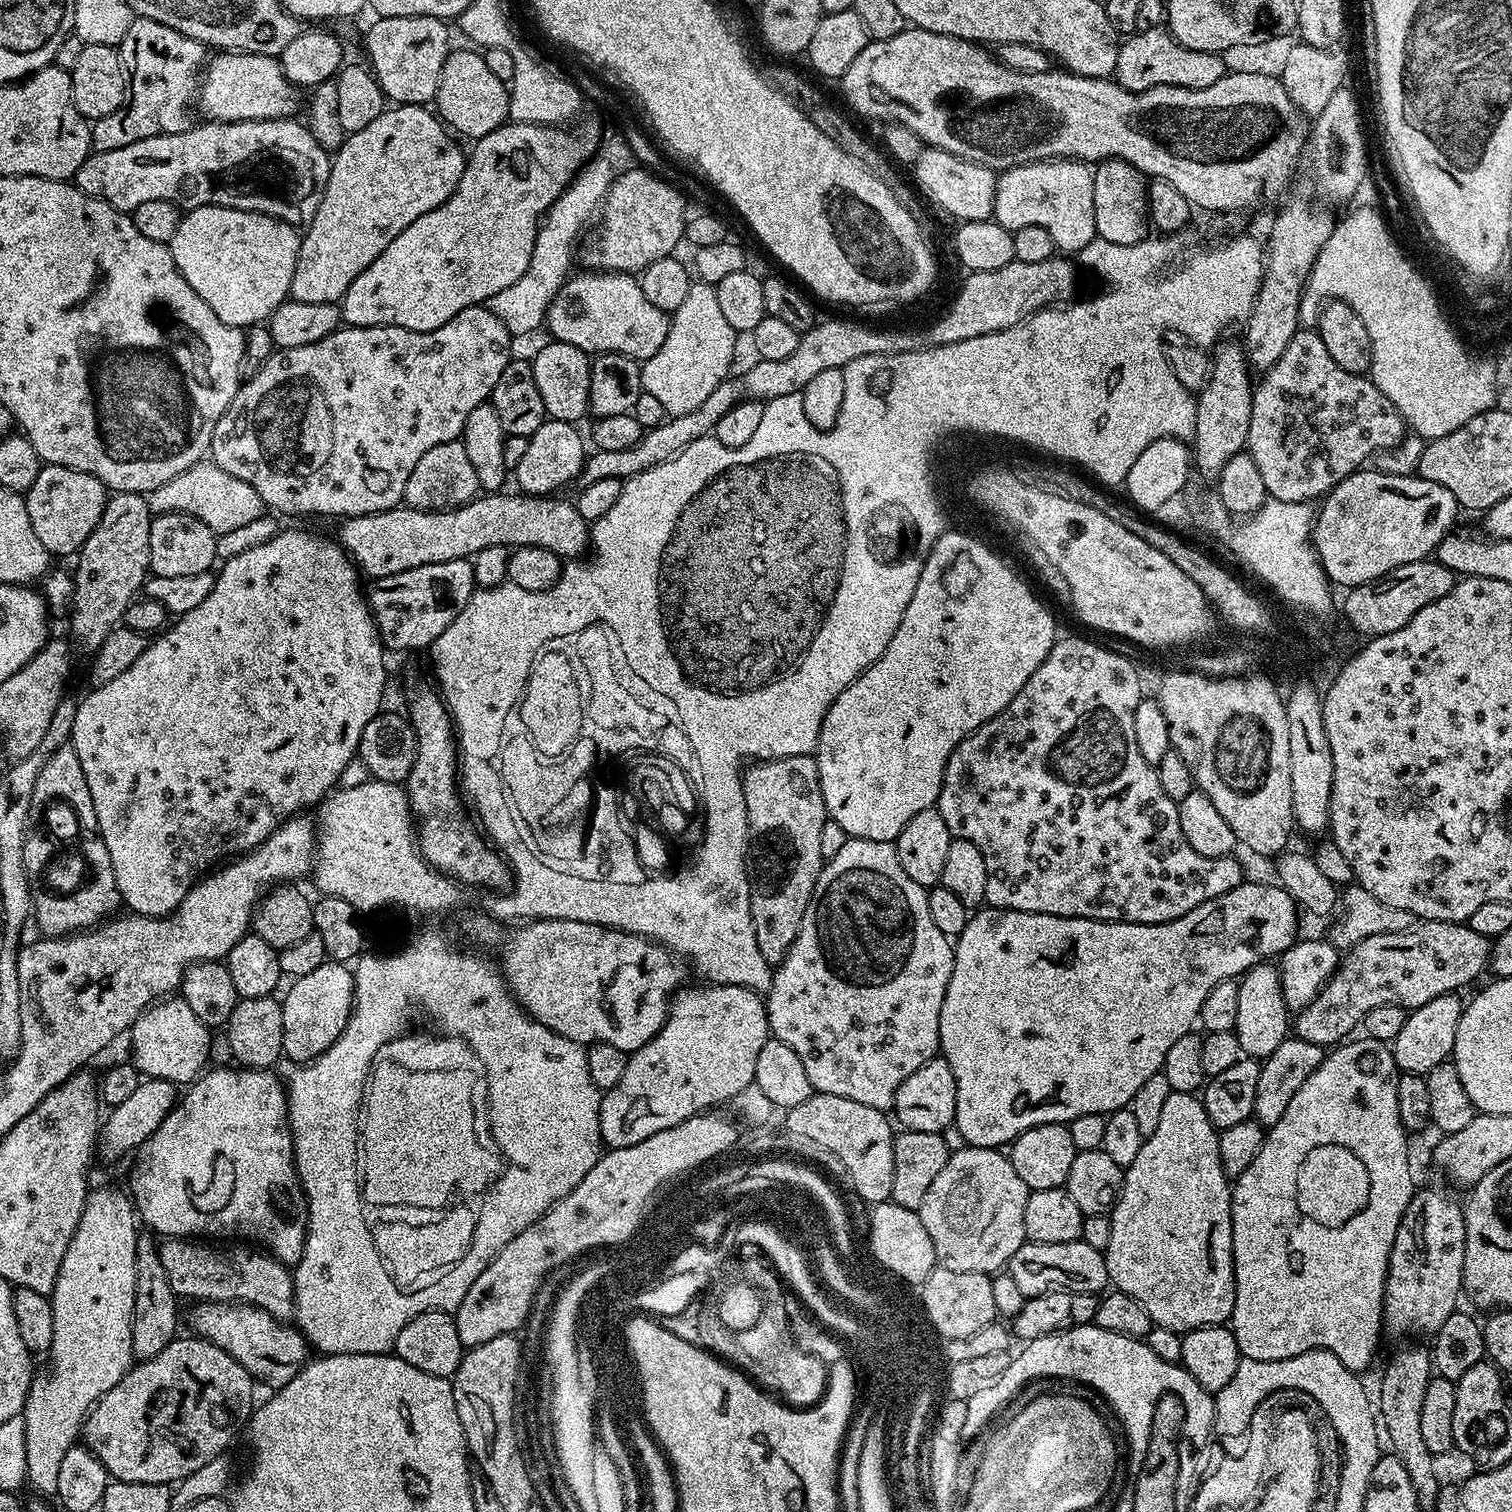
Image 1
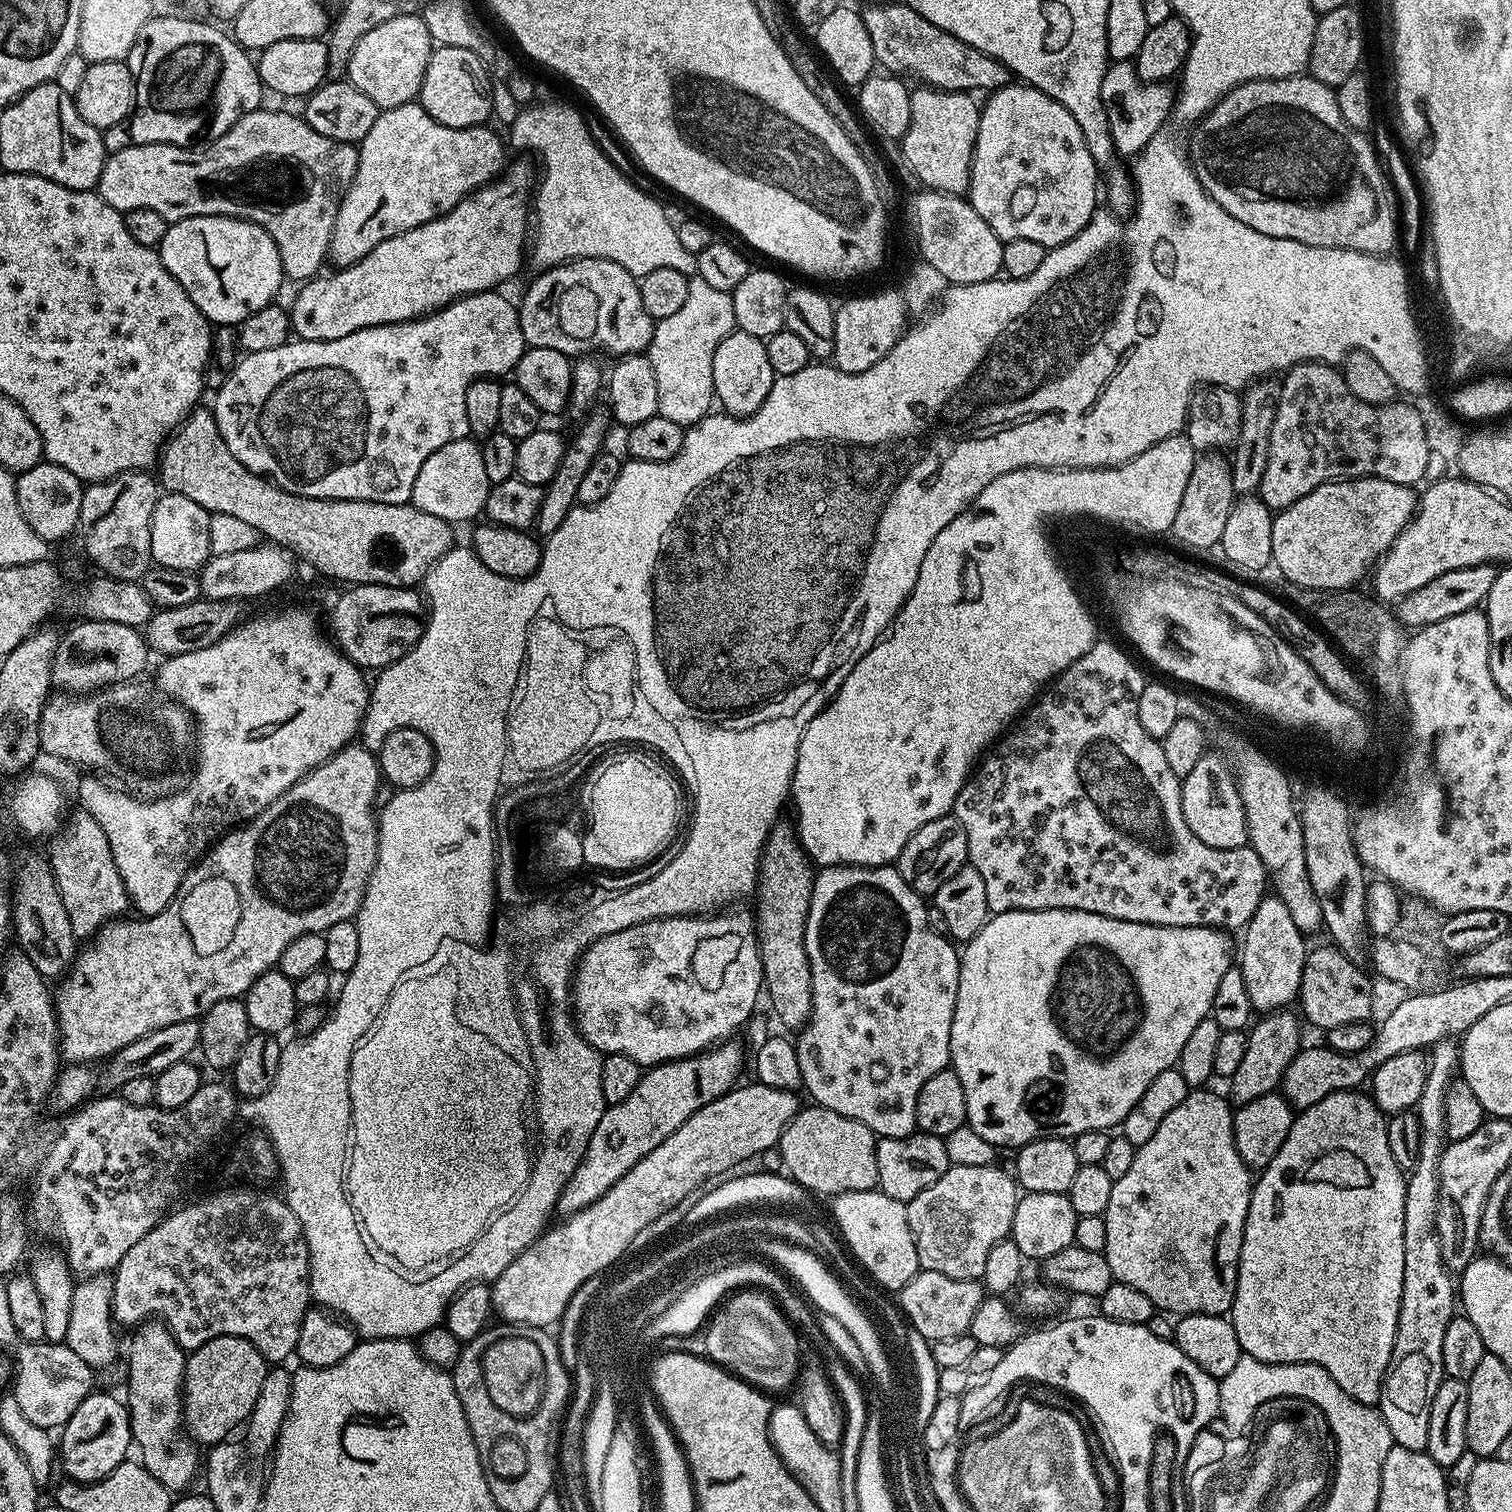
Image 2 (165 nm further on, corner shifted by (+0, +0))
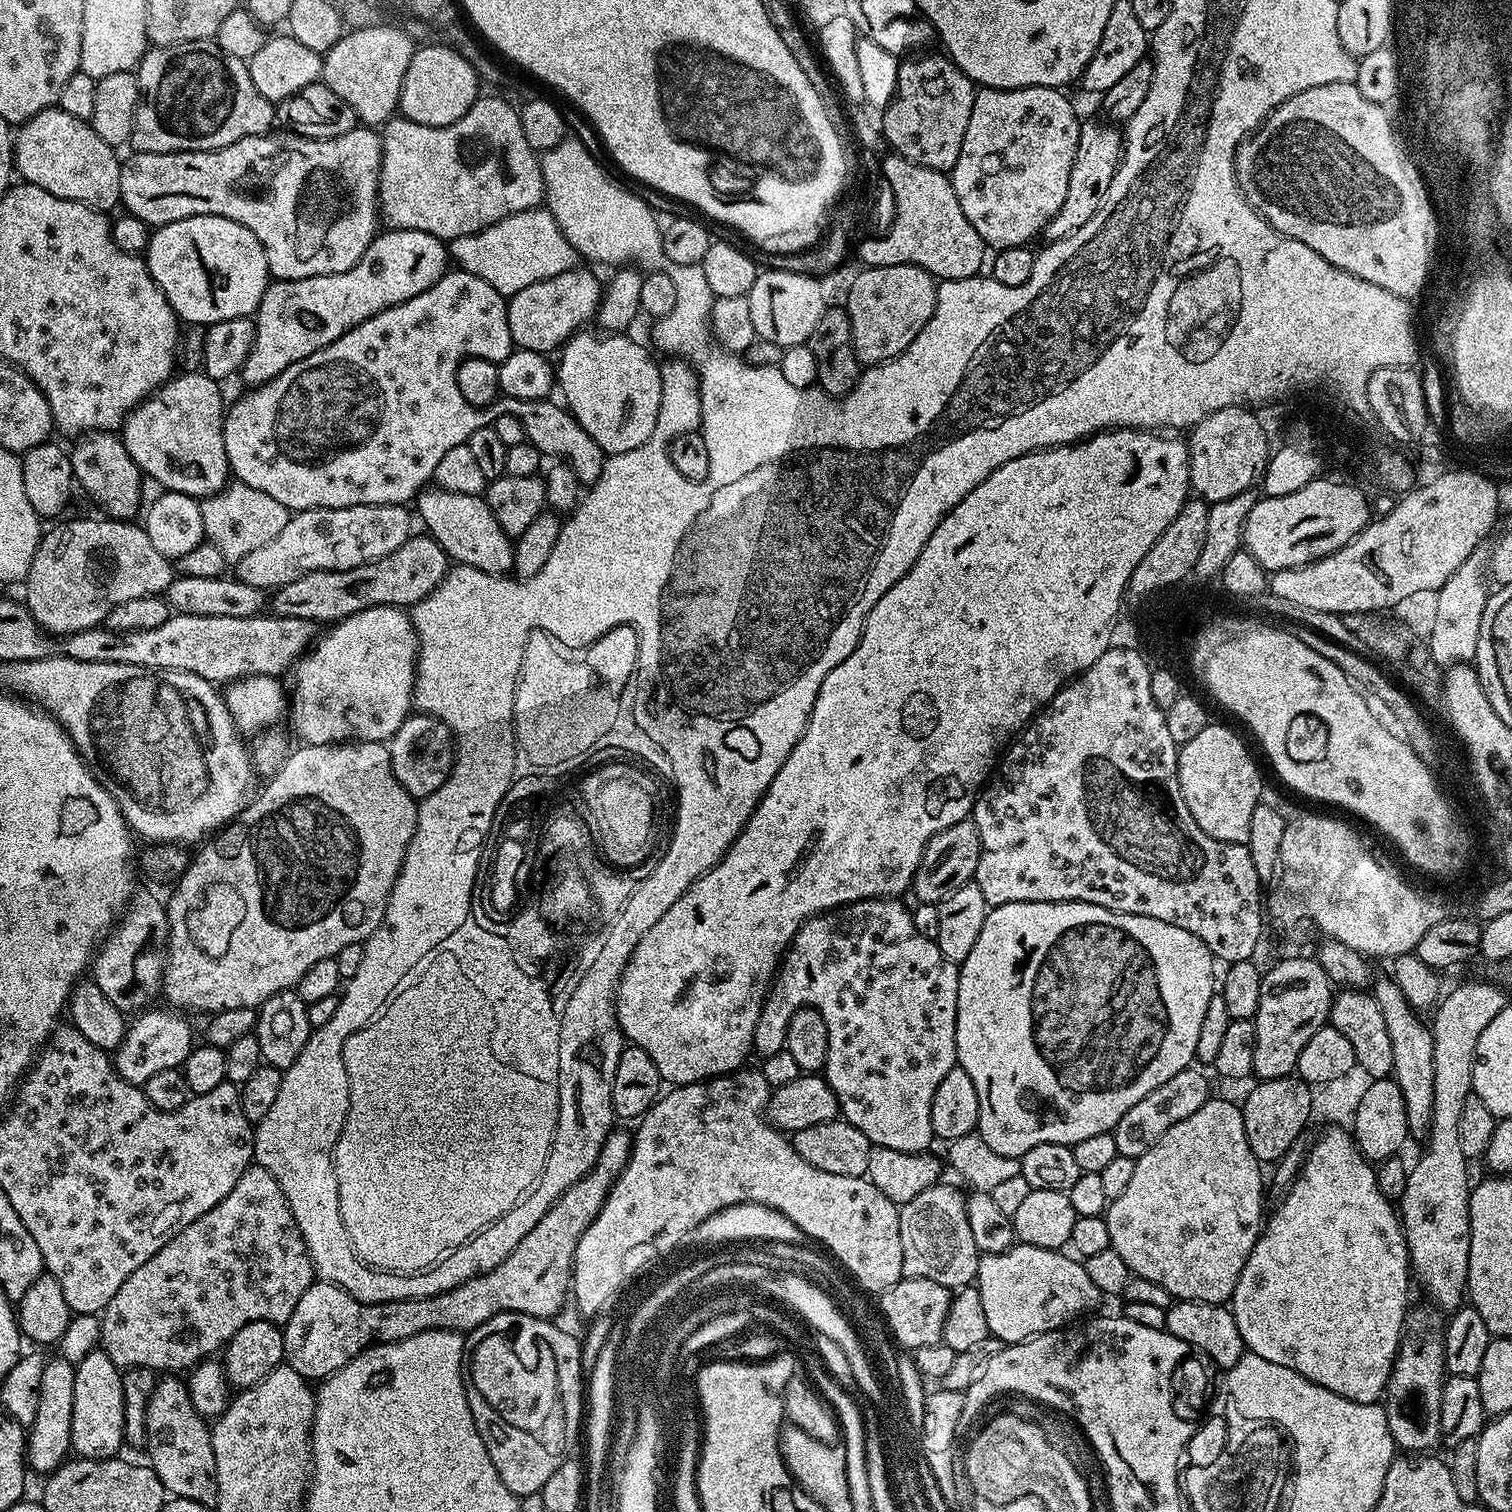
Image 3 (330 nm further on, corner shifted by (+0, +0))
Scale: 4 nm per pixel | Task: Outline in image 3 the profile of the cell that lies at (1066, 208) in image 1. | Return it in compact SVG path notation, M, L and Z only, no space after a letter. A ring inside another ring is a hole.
M981 87L974 98L974 110L970 114L970 126L966 126L966 138L962 138L962 150L958 154L958 162L950 170L950 179L954 186L954 194L958 194L958 206L962 206L962 214L966 214L970 226L978 230L989 249L999 250L1013 248L1019 244L1027 245L1028 240L1039 237L1049 222L1062 210L1062 202L1066 202L1066 190L1070 186L1070 172L1074 166L1074 158L1080 141L1081 117L1076 117L1070 101L1064 97L1065 93L1058 88L986 88Z

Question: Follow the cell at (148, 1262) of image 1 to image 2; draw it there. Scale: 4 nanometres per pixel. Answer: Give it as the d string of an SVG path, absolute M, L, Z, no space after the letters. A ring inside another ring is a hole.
M155 1318L144 1321L135 1329L132 1341L128 1344L128 1356L126 1363L128 1376L126 1388L126 1403L128 1405L128 1417L132 1423L132 1439L135 1447L140 1447L139 1463L144 1465L162 1486L166 1486L173 1494L183 1493L192 1484L196 1471L202 1468L202 1452L195 1440L186 1431L184 1423L184 1371L188 1365L186 1353L174 1338L174 1334L166 1325Z

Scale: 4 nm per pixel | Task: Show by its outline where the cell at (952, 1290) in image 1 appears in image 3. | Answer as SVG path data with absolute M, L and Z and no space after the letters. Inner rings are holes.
M904 1276L897 1284L879 1293L878 1312L899 1347L901 1344L904 1348L915 1350L922 1346L934 1346L943 1341L944 1319L953 1295L953 1289L938 1286L938 1282L930 1282L930 1278Z

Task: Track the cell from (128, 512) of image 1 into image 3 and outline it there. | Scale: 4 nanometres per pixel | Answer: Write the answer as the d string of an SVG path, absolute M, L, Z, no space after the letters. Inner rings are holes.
M93 432L77 439L73 448L70 448L72 458L72 475L75 483L84 487L84 492L92 496L92 500L101 508L101 513L107 514L113 520L131 521L136 511L139 513L140 508L140 480L142 473L137 464L130 458L126 450L123 439L116 432Z

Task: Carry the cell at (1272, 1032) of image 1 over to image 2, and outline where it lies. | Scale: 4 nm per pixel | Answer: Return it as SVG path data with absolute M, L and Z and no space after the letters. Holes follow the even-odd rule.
M1266 894L1262 902L1258 902L1258 910L1254 910L1254 918L1242 929L1244 945L1238 948L1238 967L1246 982L1246 991L1250 994L1250 1002L1257 1013L1267 1014L1278 1012L1289 1007L1288 1004L1297 999L1300 994L1302 970L1310 951L1309 945L1304 945L1305 933L1294 926L1294 918L1290 918L1290 910L1286 910L1286 902L1282 902L1275 894Z

